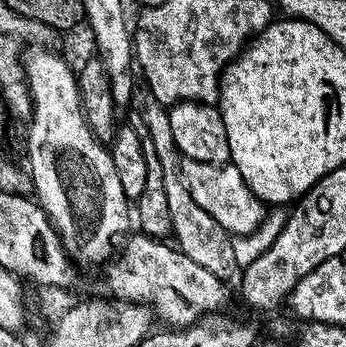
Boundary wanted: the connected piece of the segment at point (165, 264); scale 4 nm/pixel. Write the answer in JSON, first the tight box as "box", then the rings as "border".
{"box":[103,232,229,328],"border":[[[139,232],[125,237],[118,253],[103,267],[104,286],[112,293],[111,297],[149,307],[159,321],[161,318],[172,328],[193,326],[201,318],[223,311],[228,302],[229,283],[168,244]]]}

